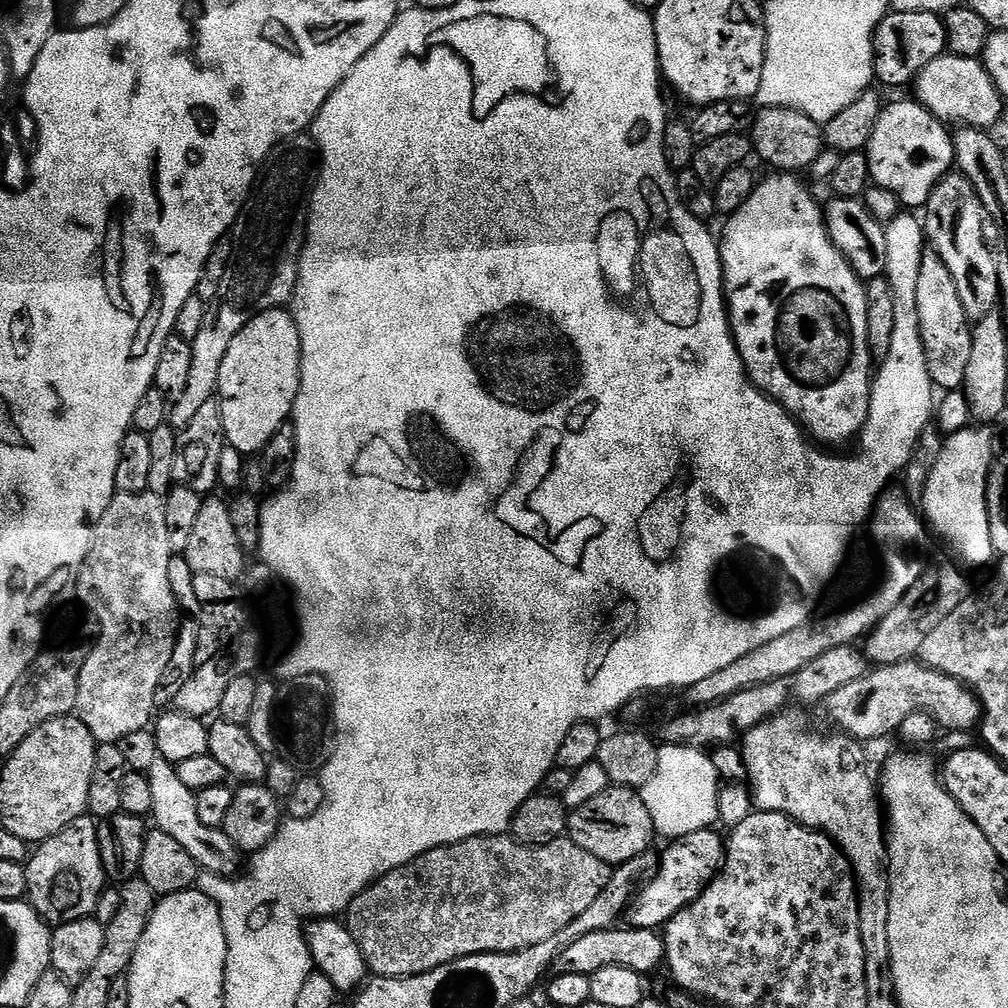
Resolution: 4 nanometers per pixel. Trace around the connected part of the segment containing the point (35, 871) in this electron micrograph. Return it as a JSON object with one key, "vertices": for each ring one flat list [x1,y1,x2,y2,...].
{"vertices":[[82,815,70,822,66,830,39,845,27,861,27,903,49,925,74,922,95,913,98,898,106,887,102,858,98,854,97,827,97,821,91,815]]}

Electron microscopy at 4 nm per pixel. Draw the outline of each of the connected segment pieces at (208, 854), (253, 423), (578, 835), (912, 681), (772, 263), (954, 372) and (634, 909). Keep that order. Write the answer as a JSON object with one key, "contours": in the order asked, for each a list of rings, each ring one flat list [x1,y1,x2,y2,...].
{"contours":[[[157,758,146,775,150,782,150,794,154,797,150,816,151,819,156,819,155,827,170,834,170,838,174,838,174,842,178,842,178,846,182,846,182,850,186,850,186,854,190,854,190,858,194,858,194,862,203,871,217,874,239,873,241,852,234,846,234,842,230,842,230,838,226,838,223,827,211,828,206,822,202,822,202,818,198,818,196,793,191,792,178,779,176,765,169,760]],[[272,308,253,315,230,342,218,374,218,401,224,439,245,454,263,453,274,430,289,423,300,389,300,331,291,311]],[[609,786,596,798,590,798,584,806,571,809,568,814,567,839,573,840,582,850,590,850,594,858,610,866,637,861,642,852,657,839,656,827,642,802,639,791,634,788]],[[916,658,873,667,829,694,822,701,822,708,825,718,836,727,833,729,861,742,880,740,895,733,903,719,915,711,929,712,941,729,949,728,952,732,975,729,982,715,980,699,964,681,929,668]],[[772,174,769,180,761,179,745,204,735,214,727,217,725,224,728,225,724,228,724,237,721,235,718,240,720,264,724,268,724,298,728,306,728,323,732,325,732,336,736,340,736,349,752,383,760,391,780,403,788,411,789,416,798,418,805,433,813,441,824,446,832,446,828,444,844,444,847,440,855,441,859,437,860,431,864,429,872,396,874,357,872,351,868,349,864,284,829,238,828,226,824,222,824,208,812,197,811,190,800,179,801,177,796,174]],[[926,250,922,254,922,266,918,266,916,301,920,337,924,343,926,366,933,385,941,390,963,389,966,365,970,358,972,324,962,306,962,298,958,298,958,286,954,286,954,278,950,278,946,262,936,251]],[[716,830,696,832,690,837,669,843,667,847,656,877,633,895,626,909,626,920,631,927,663,929,668,920,674,918,674,914,693,904,704,893,706,885,720,871,726,851,725,841,722,836,720,840]]]}

